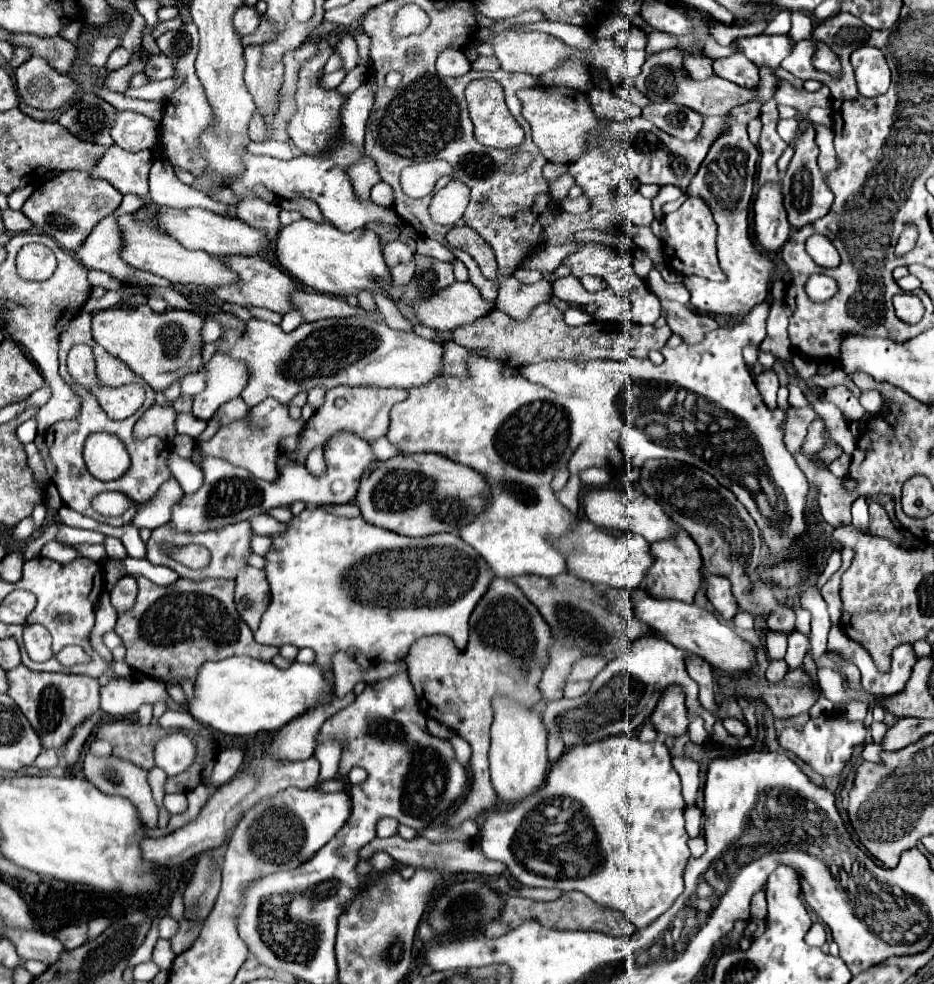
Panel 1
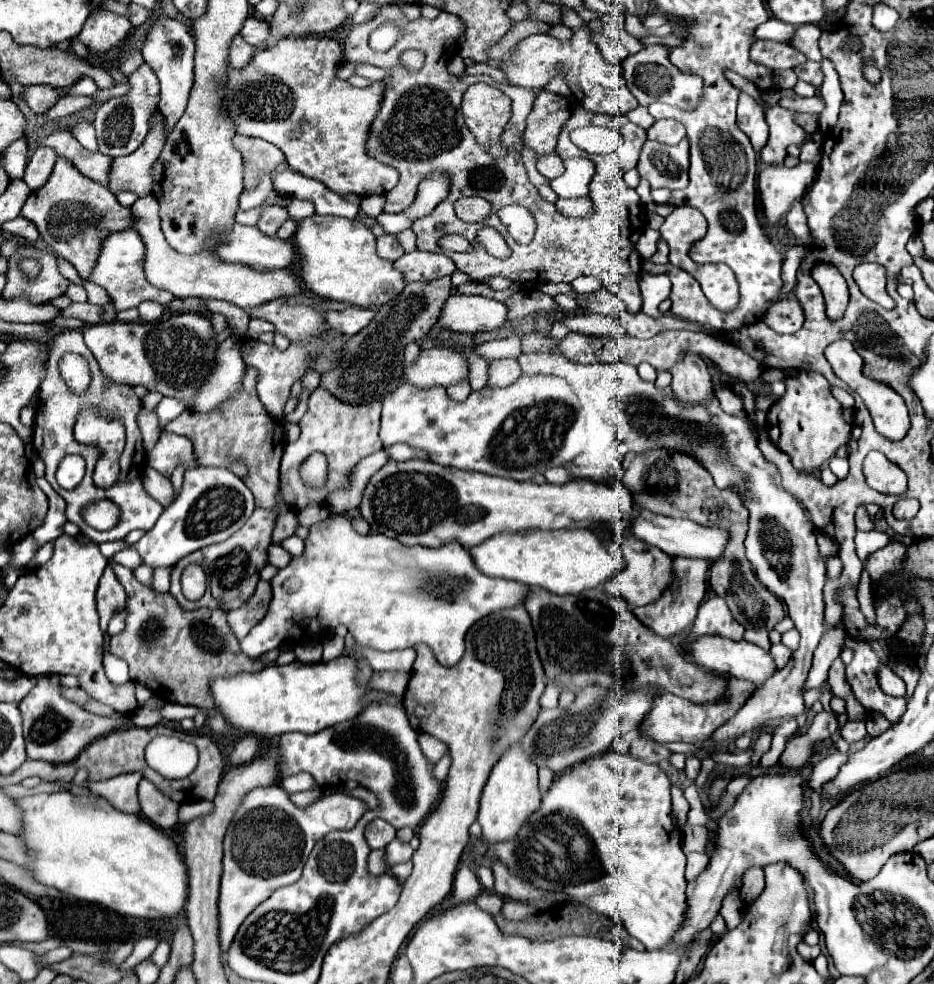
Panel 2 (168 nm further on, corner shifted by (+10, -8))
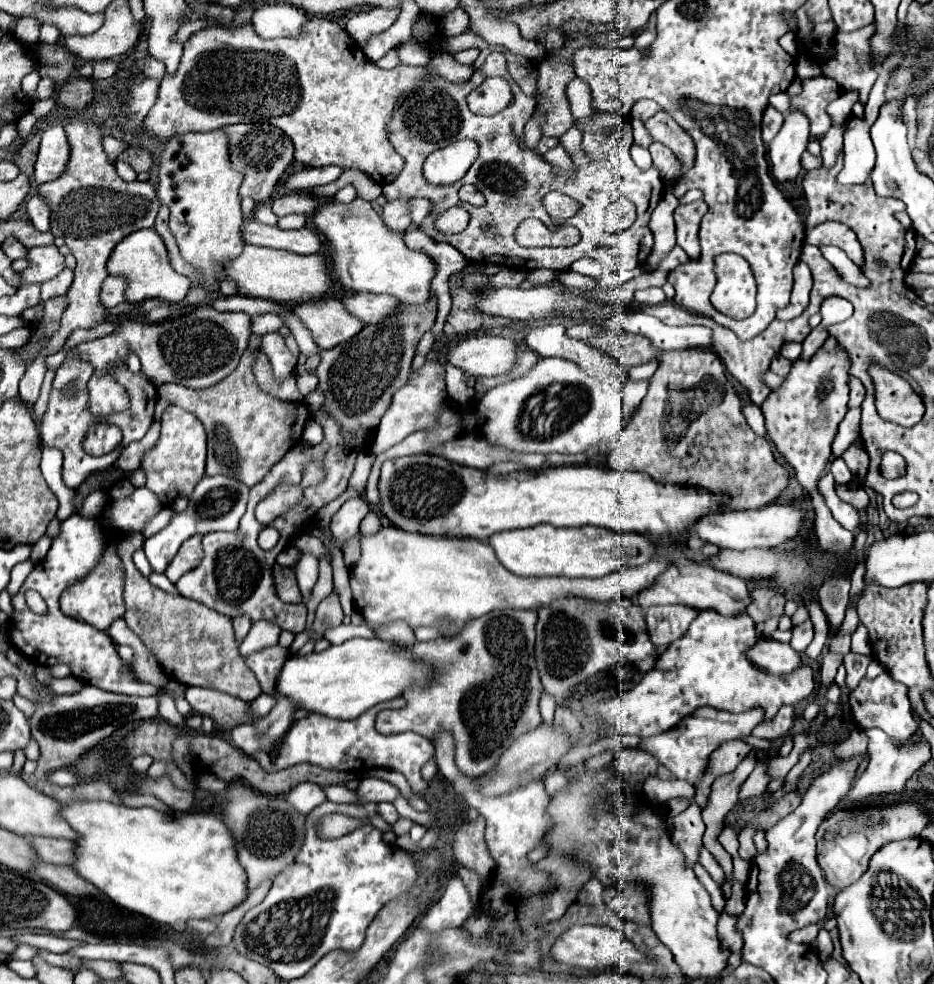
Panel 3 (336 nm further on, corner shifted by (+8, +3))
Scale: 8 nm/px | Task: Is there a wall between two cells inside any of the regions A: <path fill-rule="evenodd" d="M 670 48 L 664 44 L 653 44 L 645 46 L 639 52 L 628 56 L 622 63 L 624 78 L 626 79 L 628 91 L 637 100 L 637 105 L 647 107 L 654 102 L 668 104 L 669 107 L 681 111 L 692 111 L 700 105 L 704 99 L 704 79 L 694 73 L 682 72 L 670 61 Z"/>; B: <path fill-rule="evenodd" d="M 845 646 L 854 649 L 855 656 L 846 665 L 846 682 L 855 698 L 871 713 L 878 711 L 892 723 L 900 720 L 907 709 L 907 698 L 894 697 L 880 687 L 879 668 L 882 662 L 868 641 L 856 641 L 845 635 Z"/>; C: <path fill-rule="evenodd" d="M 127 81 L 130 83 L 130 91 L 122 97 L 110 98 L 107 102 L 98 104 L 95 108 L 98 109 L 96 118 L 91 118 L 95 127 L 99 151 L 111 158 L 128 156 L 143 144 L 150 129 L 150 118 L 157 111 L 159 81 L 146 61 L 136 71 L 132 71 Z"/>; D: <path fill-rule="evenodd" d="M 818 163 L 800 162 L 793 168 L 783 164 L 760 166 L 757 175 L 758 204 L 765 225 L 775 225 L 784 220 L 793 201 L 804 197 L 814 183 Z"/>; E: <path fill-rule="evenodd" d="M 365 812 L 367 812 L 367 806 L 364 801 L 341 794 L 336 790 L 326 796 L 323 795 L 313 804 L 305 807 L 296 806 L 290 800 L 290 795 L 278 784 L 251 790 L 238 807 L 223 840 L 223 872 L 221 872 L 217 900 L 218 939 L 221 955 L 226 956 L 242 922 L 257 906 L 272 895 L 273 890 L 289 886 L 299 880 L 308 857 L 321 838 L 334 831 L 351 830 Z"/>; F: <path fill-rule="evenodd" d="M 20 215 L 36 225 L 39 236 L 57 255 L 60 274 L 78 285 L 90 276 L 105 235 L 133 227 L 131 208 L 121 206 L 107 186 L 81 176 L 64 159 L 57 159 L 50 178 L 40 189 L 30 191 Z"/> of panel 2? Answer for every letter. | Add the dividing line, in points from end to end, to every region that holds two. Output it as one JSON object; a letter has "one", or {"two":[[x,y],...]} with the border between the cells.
{"A":"one","B":"one","C":"one","D":"one","E":"one","F":{"two":[[58,257],[61,256],[66,260],[84,280]]}}

